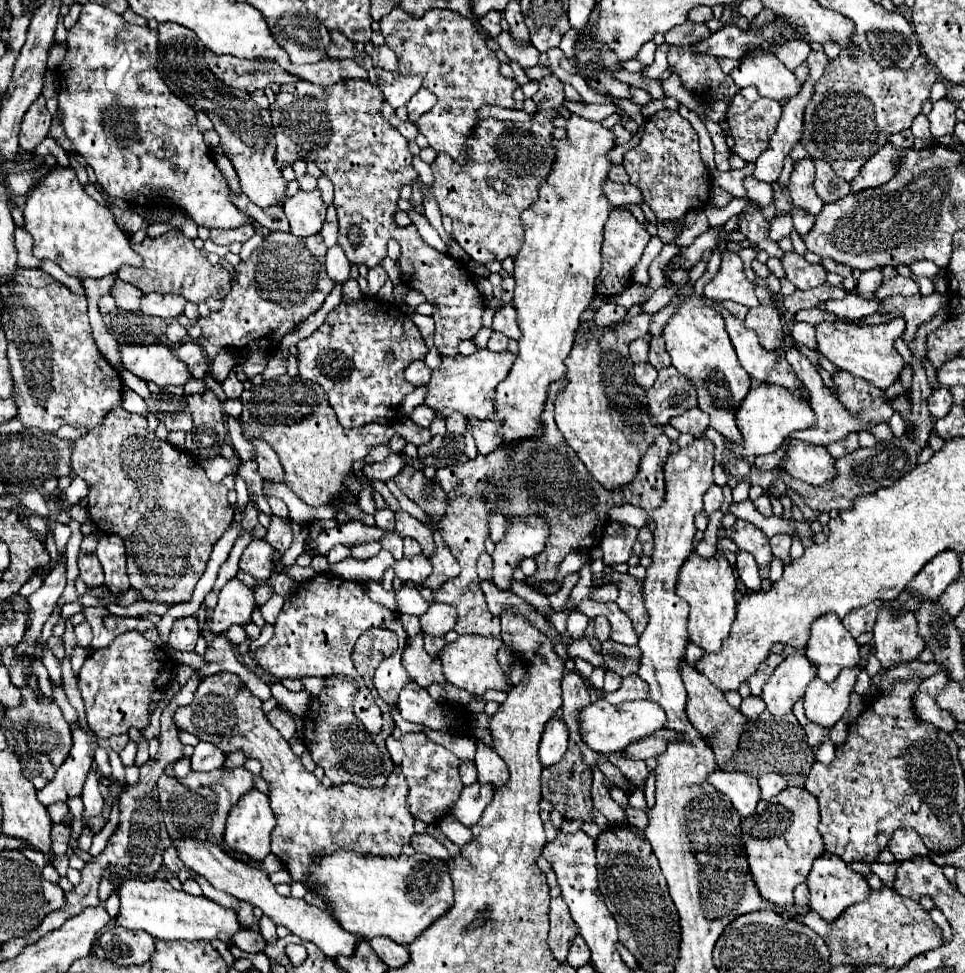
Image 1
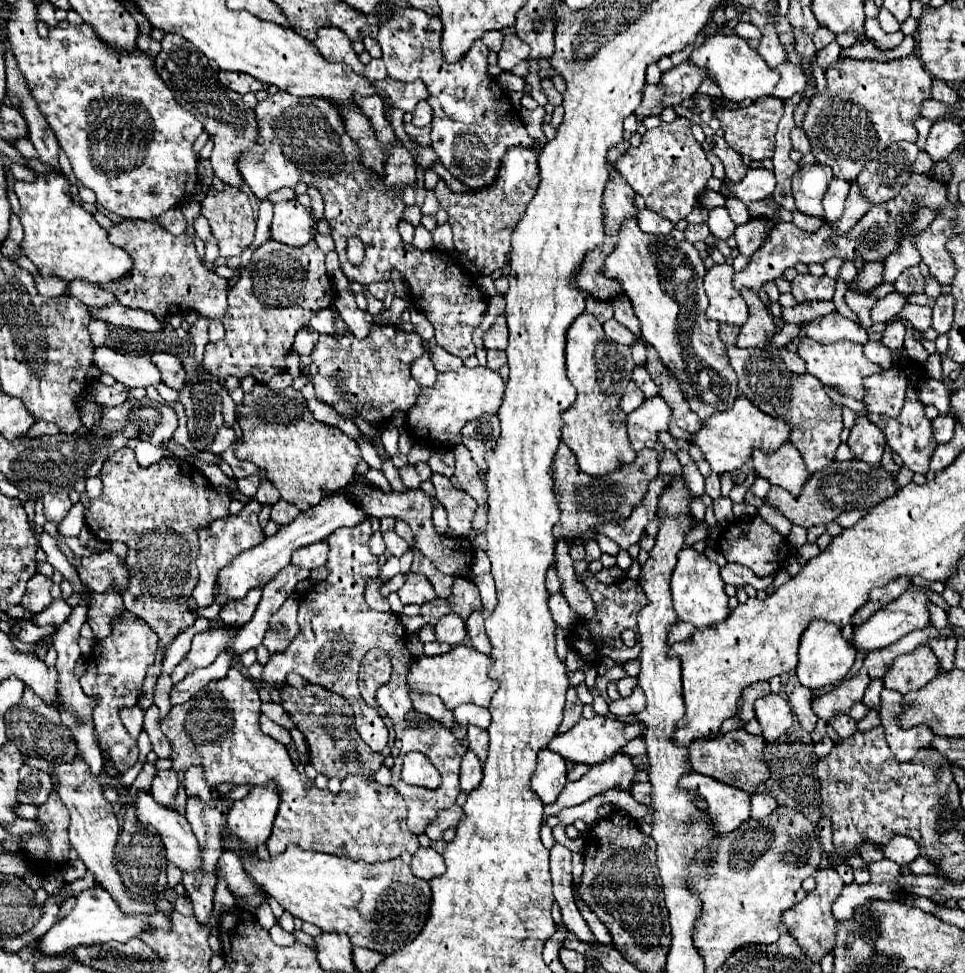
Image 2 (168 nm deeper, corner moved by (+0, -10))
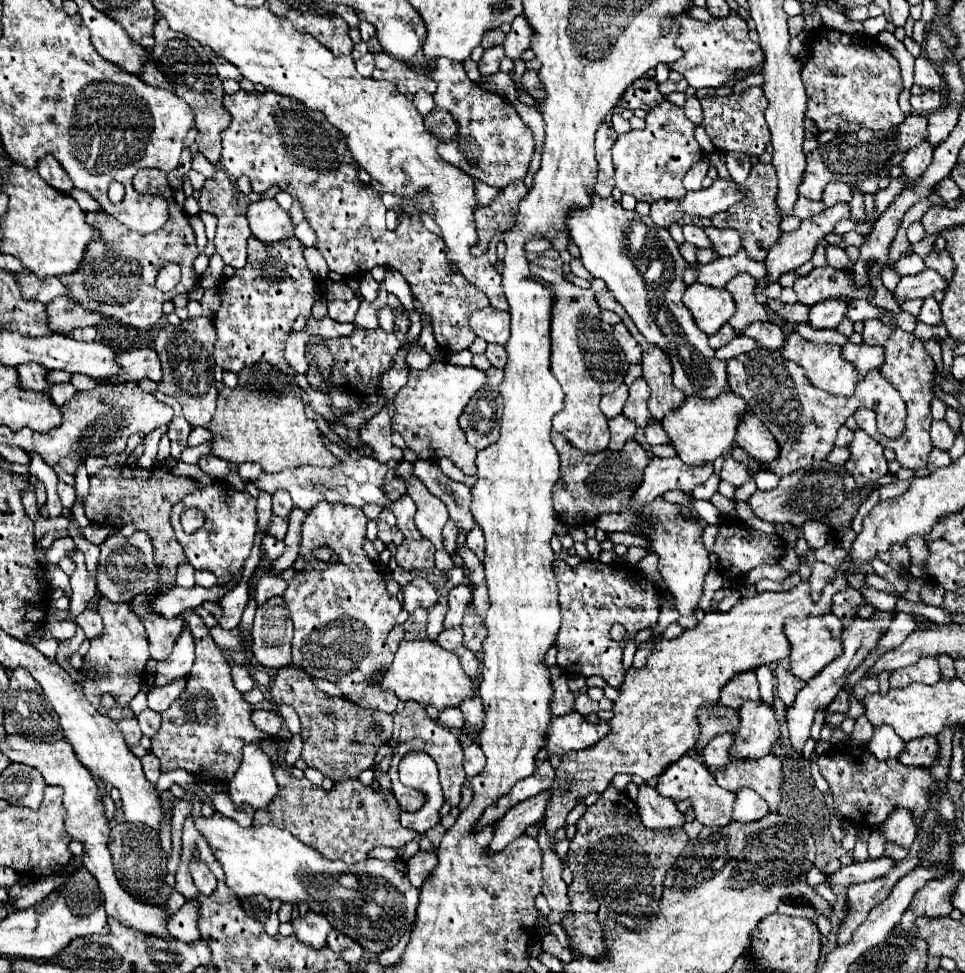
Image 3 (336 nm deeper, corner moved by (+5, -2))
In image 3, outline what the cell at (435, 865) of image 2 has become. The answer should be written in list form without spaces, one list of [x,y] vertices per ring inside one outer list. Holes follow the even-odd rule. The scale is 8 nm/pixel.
[[[420,850],[418,854],[414,854],[412,858],[408,858],[406,862],[406,874],[410,878],[410,882],[420,888],[424,884],[424,880],[428,878],[428,874],[434,870],[434,866],[438,864],[438,858],[436,858],[436,852],[432,850]]]

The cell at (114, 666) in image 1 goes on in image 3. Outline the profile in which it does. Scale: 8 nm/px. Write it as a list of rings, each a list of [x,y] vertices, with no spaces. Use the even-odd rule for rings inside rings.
[[[100,598],[98,604],[100,616],[104,620],[104,630],[100,636],[90,640],[90,650],[84,656],[82,668],[80,668],[80,686],[88,698],[88,702],[104,716],[112,718],[114,724],[118,726],[118,730],[124,736],[124,742],[134,748],[140,744],[142,732],[138,726],[138,720],[132,714],[126,714],[126,706],[128,702],[140,692],[140,684],[144,680],[144,666],[150,660],[150,652],[148,652],[148,634],[146,628],[142,624],[142,620],[132,612],[132,608],[124,602],[108,602],[108,598]],[[102,694],[112,694],[118,700],[118,706],[112,710],[106,710],[100,706],[100,696]]]

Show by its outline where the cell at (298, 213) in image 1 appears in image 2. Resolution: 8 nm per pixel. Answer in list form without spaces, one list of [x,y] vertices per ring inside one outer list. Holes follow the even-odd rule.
[[[297,200],[275,204],[275,216],[271,224],[271,240],[277,240],[287,246],[305,246],[311,236],[311,212],[301,206]]]

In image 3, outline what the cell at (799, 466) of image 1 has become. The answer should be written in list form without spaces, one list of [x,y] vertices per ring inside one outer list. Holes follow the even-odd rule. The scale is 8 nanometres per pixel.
[[[748,414],[748,418],[740,420],[736,432],[736,444],[764,464],[772,464],[780,454],[780,446],[776,438],[754,414]]]

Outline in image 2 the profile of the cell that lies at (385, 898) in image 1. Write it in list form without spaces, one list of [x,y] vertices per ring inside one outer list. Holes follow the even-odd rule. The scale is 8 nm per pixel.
[[[289,846],[283,854],[269,856],[267,860],[261,860],[257,854],[239,854],[239,858],[245,870],[249,870],[249,878],[253,878],[253,882],[257,882],[257,886],[265,890],[265,896],[275,898],[293,918],[315,924],[323,932],[345,932],[353,946],[369,948],[379,954],[393,954],[395,950],[411,942],[423,928],[429,914],[429,882],[413,876],[411,868],[401,858],[367,864],[313,850],[303,850],[299,846]]]

